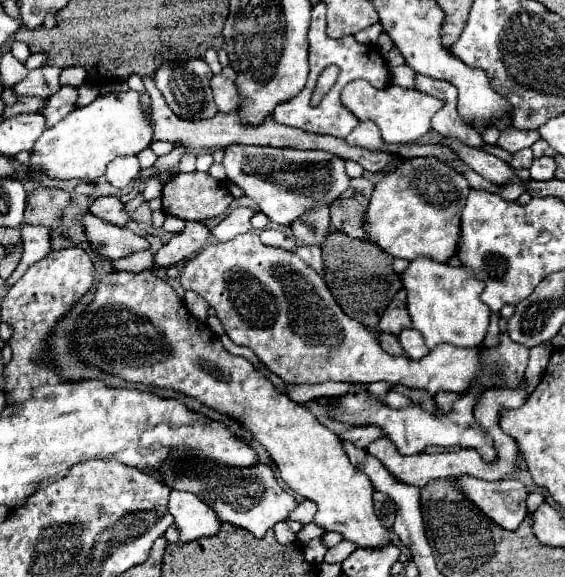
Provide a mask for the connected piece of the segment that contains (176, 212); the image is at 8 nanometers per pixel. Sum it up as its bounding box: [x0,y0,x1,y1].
[161,171,233,221]

